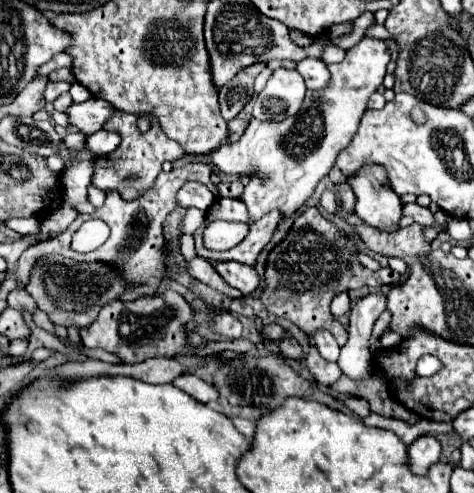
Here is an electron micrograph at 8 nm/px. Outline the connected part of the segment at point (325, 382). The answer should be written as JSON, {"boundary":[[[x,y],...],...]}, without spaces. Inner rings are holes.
{"boundary":[[[312,348],[312,352],[308,352],[306,364],[308,364],[310,372],[314,374],[316,382],[320,386],[324,386],[324,388],[332,386],[336,382],[336,378],[342,376],[342,372],[338,370],[338,364],[336,362],[326,362],[324,358],[320,358],[318,352],[316,352],[316,348]]]}

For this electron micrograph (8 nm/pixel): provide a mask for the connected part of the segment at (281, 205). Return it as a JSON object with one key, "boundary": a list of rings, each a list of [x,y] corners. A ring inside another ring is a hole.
{"boundary":[[[362,38],[354,48],[346,50],[346,58],[340,64],[328,64],[332,72],[330,86],[320,90],[320,94],[308,94],[300,114],[282,122],[252,118],[238,142],[222,146],[210,156],[214,166],[222,172],[250,174],[242,200],[252,218],[260,218],[274,208],[288,216],[310,198],[320,178],[334,166],[338,152],[356,134],[366,102],[382,84],[388,62],[390,54],[384,40]]]}

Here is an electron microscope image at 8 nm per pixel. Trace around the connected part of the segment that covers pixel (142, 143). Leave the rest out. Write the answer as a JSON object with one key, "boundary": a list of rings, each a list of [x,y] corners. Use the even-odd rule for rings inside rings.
{"boundary":[[[116,112],[116,114],[104,124],[104,130],[116,132],[116,134],[122,138],[122,142],[120,142],[120,146],[118,146],[114,152],[110,152],[110,154],[106,154],[106,156],[98,156],[98,158],[94,160],[92,184],[94,184],[96,188],[100,188],[100,190],[108,190],[108,188],[120,190],[120,192],[122,192],[122,200],[126,200],[126,202],[130,202],[130,200],[142,196],[146,190],[150,190],[150,188],[154,186],[156,176],[162,172],[162,164],[164,164],[166,160],[180,160],[180,158],[184,156],[184,150],[180,148],[180,144],[174,142],[174,140],[170,140],[170,138],[162,132],[162,128],[160,128],[160,124],[158,124],[156,118],[150,118],[152,126],[150,126],[150,130],[148,130],[146,134],[142,134],[142,132],[138,130],[138,126],[136,126],[136,120],[138,120],[138,118],[140,118],[140,116],[136,116],[136,114]],[[128,176],[134,176],[134,178],[136,178],[136,184],[124,186],[124,184],[122,184],[122,178],[128,178]]]}

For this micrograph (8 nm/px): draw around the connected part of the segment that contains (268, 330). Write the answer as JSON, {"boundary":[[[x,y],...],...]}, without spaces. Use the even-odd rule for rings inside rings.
{"boundary":[[[268,324],[268,326],[264,326],[264,332],[262,332],[264,338],[270,338],[274,342],[280,342],[284,338],[284,334],[286,334],[286,330],[280,324]]]}

